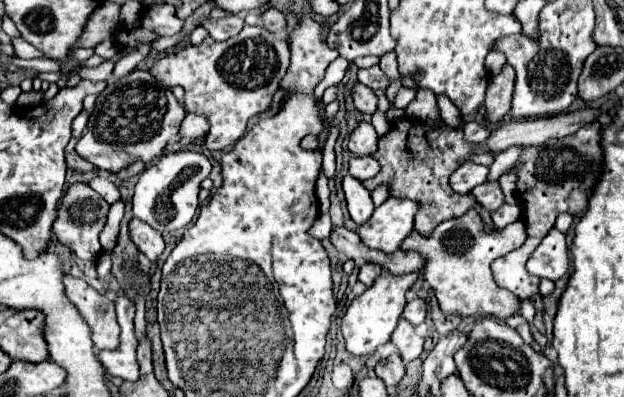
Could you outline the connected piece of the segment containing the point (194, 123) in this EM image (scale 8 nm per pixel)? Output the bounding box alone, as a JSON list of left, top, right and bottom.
[180,113,208,139]

